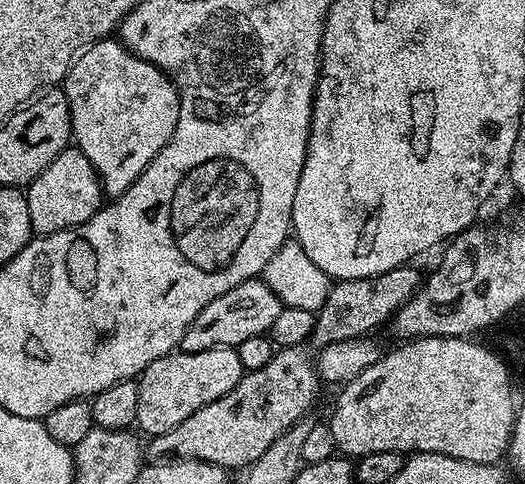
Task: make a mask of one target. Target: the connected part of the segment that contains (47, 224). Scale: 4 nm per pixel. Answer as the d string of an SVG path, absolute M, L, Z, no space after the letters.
M68 146L41 173L36 180L32 180L25 188L29 202L29 218L32 233L48 236L66 228L77 226L98 212L105 200L103 186L99 182L99 175L95 167L85 158L85 154L78 147Z

